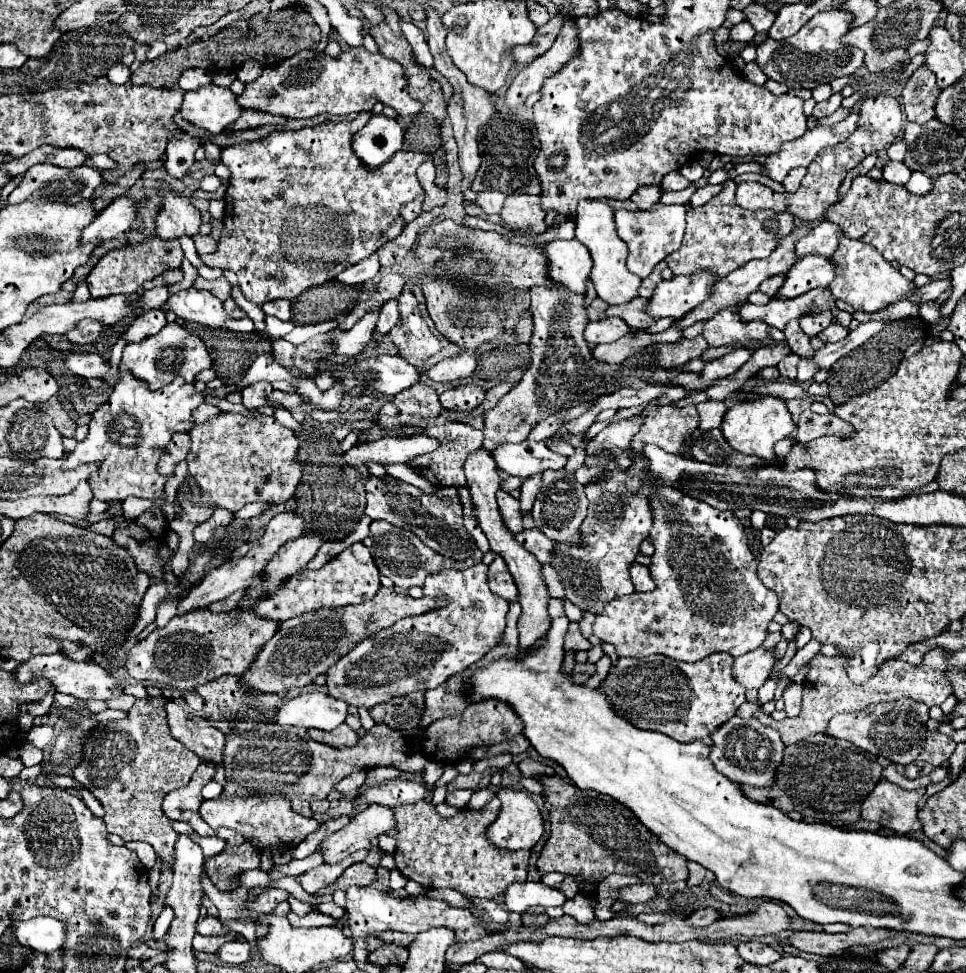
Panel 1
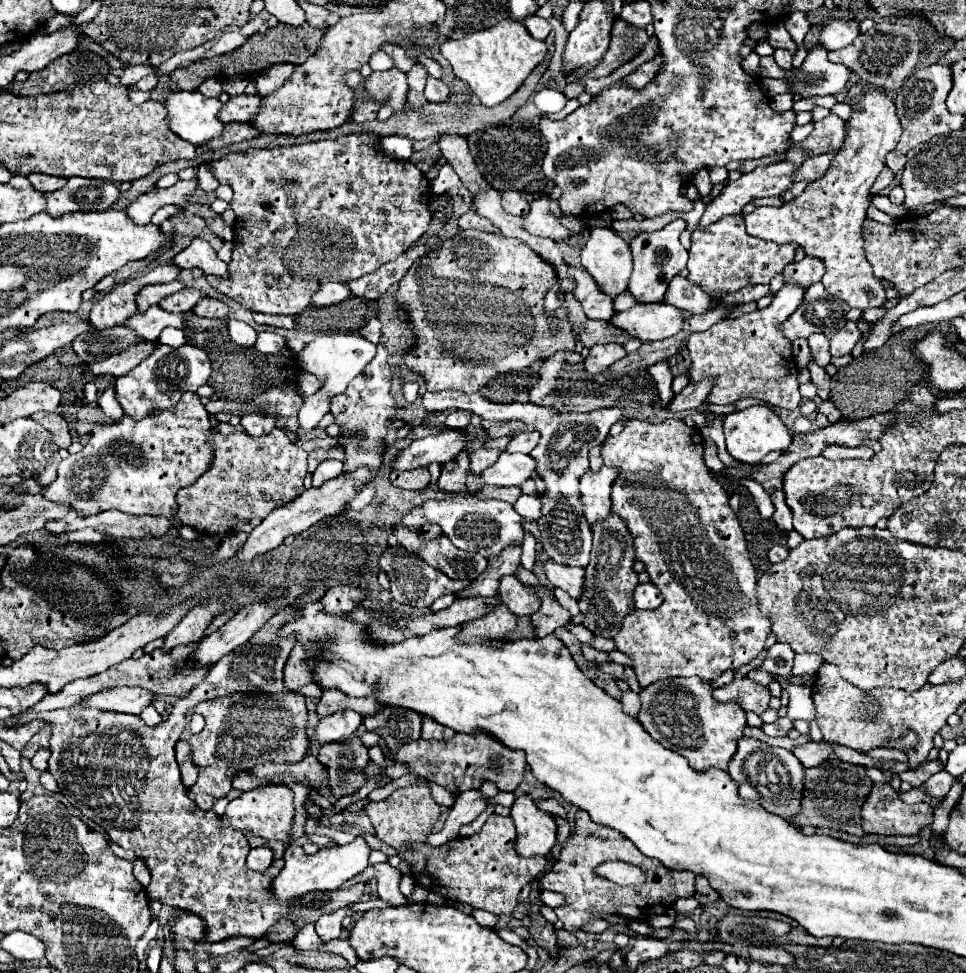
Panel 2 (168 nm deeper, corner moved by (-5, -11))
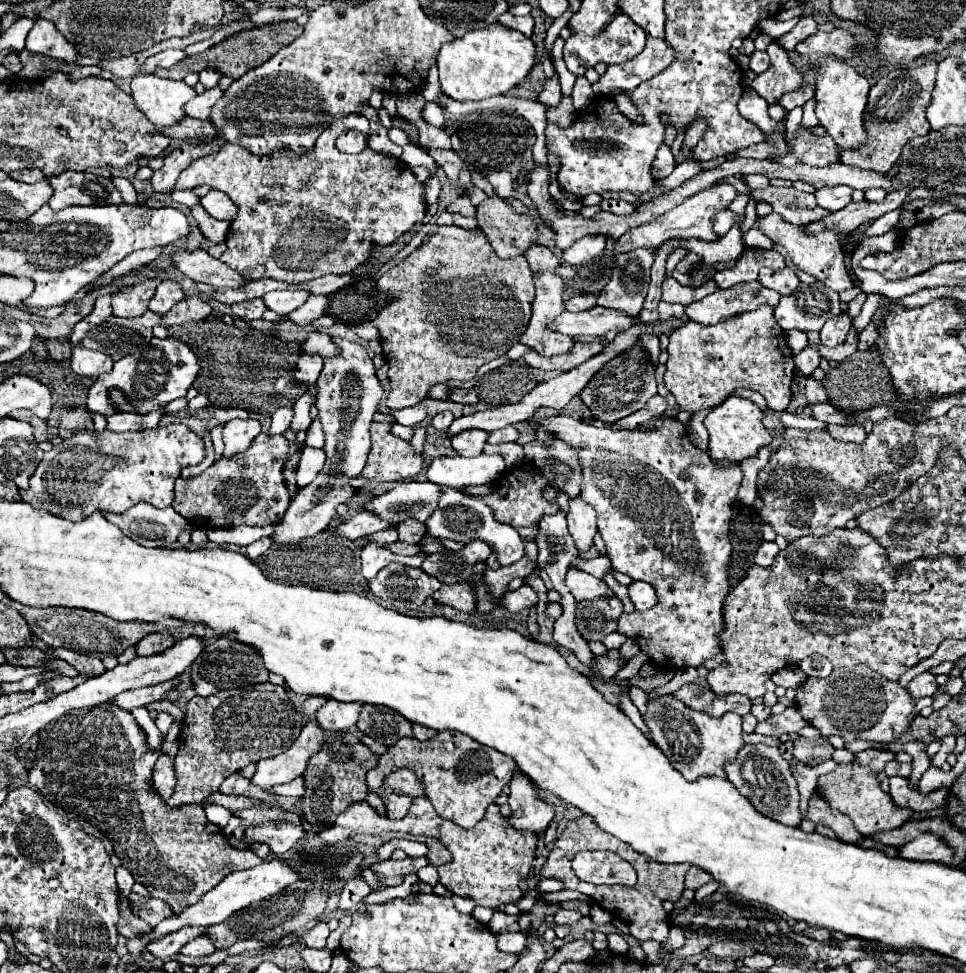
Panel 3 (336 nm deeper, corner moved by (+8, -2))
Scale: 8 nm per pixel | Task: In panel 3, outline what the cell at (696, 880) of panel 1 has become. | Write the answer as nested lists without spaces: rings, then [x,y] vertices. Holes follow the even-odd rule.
[[[691,867],[689,873],[687,873],[687,877],[685,877],[685,887],[697,891],[701,885],[709,883],[711,879],[713,879],[713,877],[711,877],[707,871],[701,871],[699,867]]]

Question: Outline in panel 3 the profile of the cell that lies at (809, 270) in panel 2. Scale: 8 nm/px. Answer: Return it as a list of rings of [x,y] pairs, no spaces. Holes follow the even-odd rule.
[[[763,267],[759,273],[759,283],[767,289],[777,291],[779,295],[791,295],[797,289],[799,279],[789,267],[785,267],[781,271],[773,271],[773,273],[769,273],[769,269]]]

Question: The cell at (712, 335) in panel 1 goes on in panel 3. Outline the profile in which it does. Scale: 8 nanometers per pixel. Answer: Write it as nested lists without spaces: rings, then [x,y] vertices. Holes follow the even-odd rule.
[[[759,307],[757,311],[709,327],[689,321],[669,335],[667,353],[665,385],[677,405],[691,415],[719,407],[739,387],[761,393],[773,411],[785,411],[791,401],[791,381],[795,377],[793,353],[787,347],[785,333],[777,327],[771,307]]]

